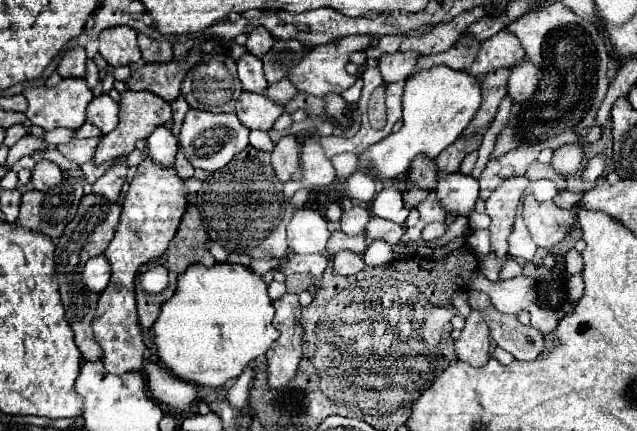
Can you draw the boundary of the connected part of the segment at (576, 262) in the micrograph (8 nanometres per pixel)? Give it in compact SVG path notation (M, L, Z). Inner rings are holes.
M570 249L564 257L564 263L566 263L566 271L570 275L576 275L576 273L582 273L582 255L576 251L576 249Z

